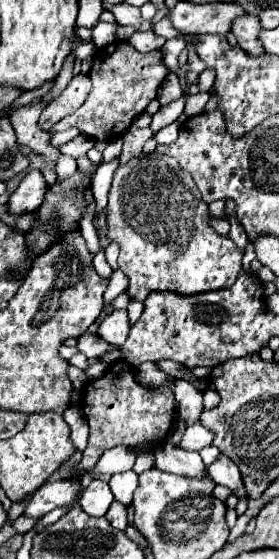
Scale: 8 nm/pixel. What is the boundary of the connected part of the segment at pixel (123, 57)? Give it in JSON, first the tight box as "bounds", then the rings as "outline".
{"bounds":[51,41,167,141],"outline":[[[117,41],[101,49],[101,53],[93,55],[93,65],[89,77],[93,81],[93,89],[89,99],[79,107],[73,115],[61,119],[51,133],[65,131],[71,125],[77,125],[81,133],[97,139],[97,141],[115,141],[119,139],[133,123],[137,115],[145,111],[145,107],[157,97],[157,91],[167,77],[167,67],[163,63],[161,51],[139,53],[133,45]]]}

